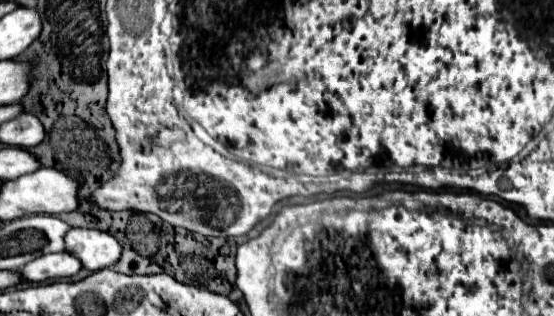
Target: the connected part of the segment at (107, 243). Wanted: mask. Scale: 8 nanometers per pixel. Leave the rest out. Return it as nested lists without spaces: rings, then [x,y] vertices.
[[[70,229],[66,251],[82,261],[88,271],[112,267],[122,257],[122,247],[110,233],[98,229]]]

